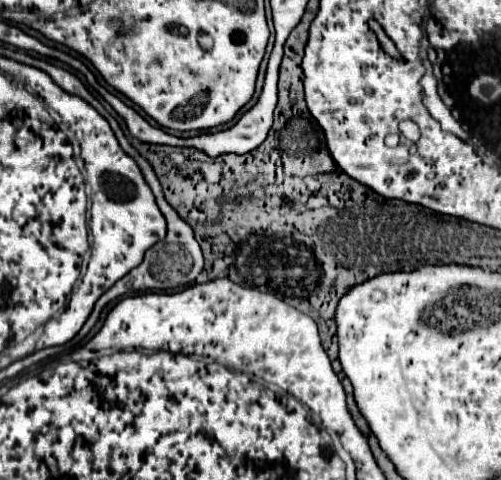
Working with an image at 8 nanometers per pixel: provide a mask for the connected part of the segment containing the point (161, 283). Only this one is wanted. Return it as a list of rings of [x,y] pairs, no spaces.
[[[136,151],[136,164],[142,168],[142,176],[146,176],[146,184],[150,184],[150,190],[154,192],[154,198],[156,198],[156,204],[162,212],[162,216],[166,216],[166,226],[168,226],[168,232],[166,232],[166,238],[160,240],[158,244],[154,244],[150,250],[146,250],[144,254],[144,260],[140,266],[136,266],[130,274],[128,274],[128,280],[130,280],[130,286],[132,290],[174,290],[178,286],[186,286],[190,282],[194,282],[194,278],[202,272],[204,268],[204,256],[202,256],[202,250],[198,246],[198,242],[194,240],[194,232],[192,228],[180,220],[180,216],[174,212],[174,208],[164,200],[164,194],[162,194],[162,186],[152,170],[152,166],[148,164],[148,160],[144,160]]]

